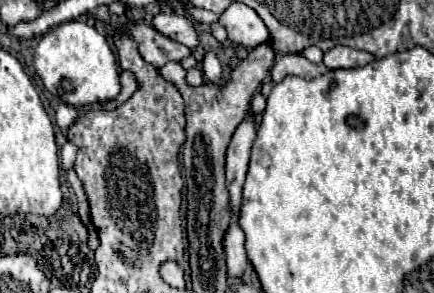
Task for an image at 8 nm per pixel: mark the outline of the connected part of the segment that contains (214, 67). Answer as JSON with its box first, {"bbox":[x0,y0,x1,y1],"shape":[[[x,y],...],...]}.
{"bbox":[202,53,222,79],"shape":[[[206,53],[204,55],[202,69],[204,69],[204,77],[206,79],[220,79],[222,77],[222,65],[220,65],[216,53]]]}

